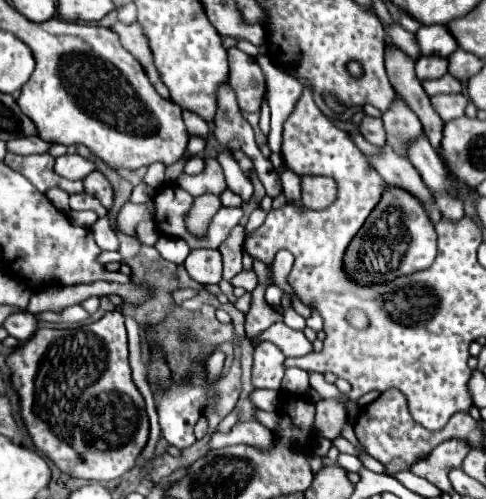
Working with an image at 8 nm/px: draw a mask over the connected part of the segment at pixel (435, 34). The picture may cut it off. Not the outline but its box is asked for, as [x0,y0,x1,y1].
[416,24,458,56]

